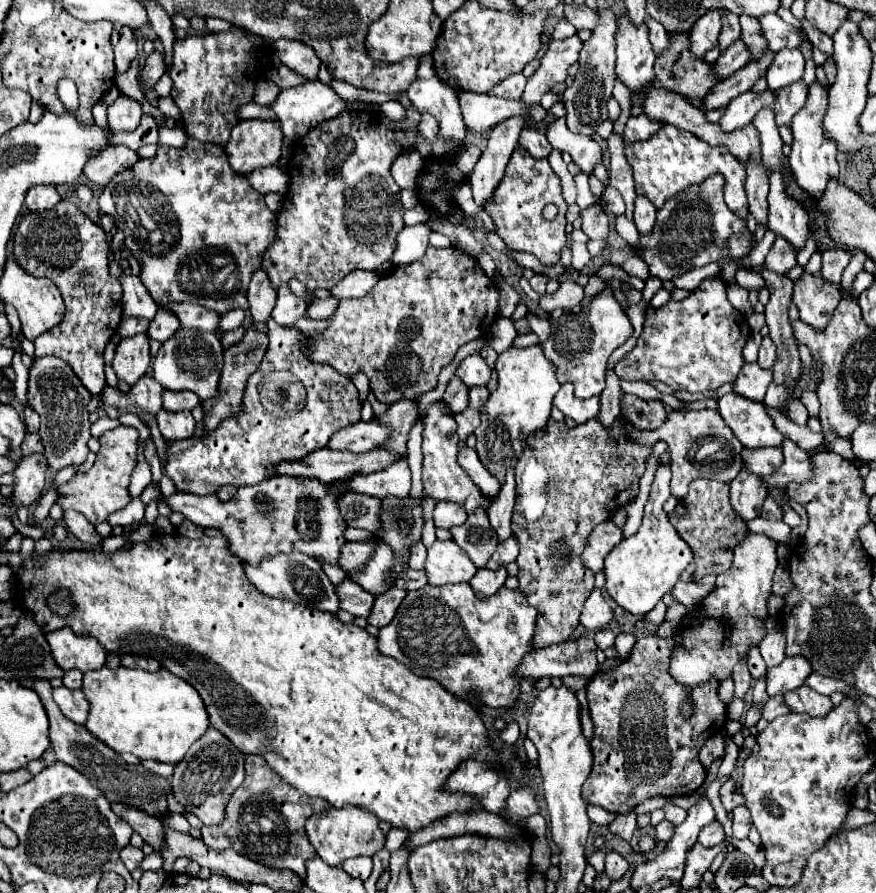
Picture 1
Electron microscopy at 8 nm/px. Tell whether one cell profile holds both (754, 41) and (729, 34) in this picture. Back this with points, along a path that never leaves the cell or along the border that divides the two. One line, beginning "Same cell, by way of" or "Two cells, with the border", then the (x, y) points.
Two cells, with the border (739, 16), (739, 22), (742, 28), (741, 40)

